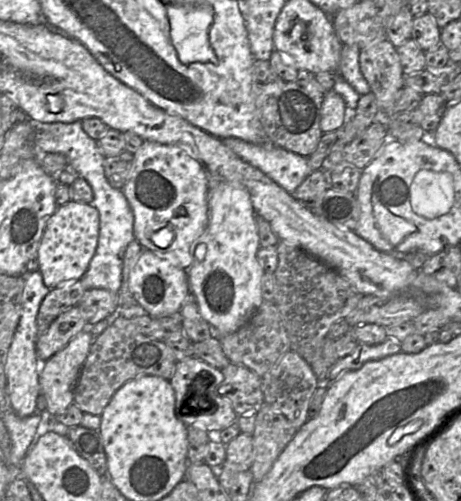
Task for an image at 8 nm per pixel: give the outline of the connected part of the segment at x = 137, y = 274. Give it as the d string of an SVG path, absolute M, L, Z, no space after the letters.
M143 249L130 272L129 290L135 299L150 316L164 316L180 311L190 292L188 270L173 266L169 261L158 257L154 252Z

